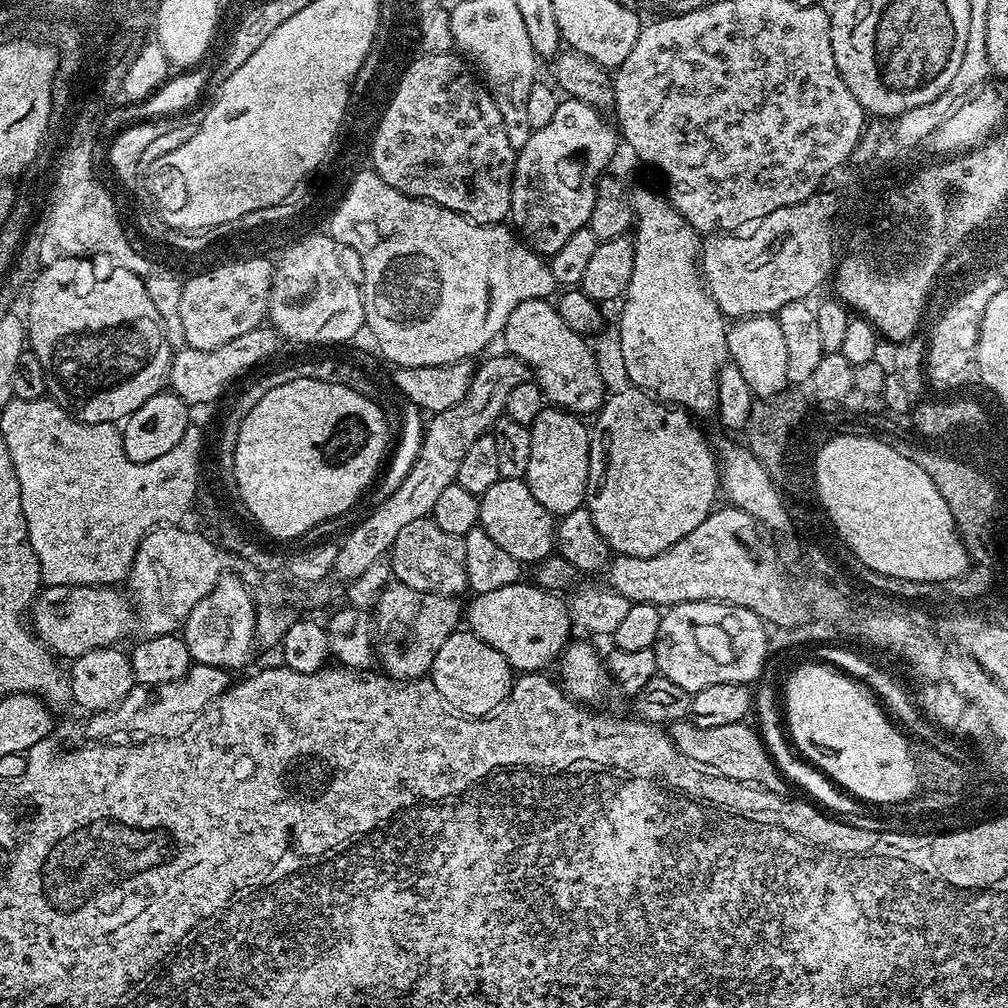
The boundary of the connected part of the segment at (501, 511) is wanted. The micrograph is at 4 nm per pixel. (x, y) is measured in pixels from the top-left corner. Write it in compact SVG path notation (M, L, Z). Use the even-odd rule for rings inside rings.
M502 480L494 482L490 490L479 496L480 523L479 528L486 530L506 554L520 561L524 566L535 566L547 556L553 555L556 547L557 517L530 494L530 486L524 480Z

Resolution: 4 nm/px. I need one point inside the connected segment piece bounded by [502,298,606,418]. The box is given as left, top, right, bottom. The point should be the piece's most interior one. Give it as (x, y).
(562, 363)

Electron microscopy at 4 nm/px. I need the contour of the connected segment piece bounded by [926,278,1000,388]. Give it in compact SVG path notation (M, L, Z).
M999 279L980 280L973 288L968 288L940 317L932 328L932 337L926 340L926 372L928 368L928 380L936 388L964 388L967 384L977 383L980 367L976 361L978 354L978 342L980 341L980 323L986 314L986 306L990 306L990 298L998 294L1000 289Z

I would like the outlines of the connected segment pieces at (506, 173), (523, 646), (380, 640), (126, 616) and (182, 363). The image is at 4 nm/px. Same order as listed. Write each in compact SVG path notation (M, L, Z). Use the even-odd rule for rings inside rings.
M451 51L420 54L420 57L417 58L416 56L411 61L406 71L399 77L398 82L400 82L400 85L397 86L396 93L394 91L391 93L390 99L386 104L388 109L383 109L375 131L370 136L370 155L372 154L370 168L380 175L386 183L389 183L390 186L404 192L406 195L423 197L440 207L445 207L446 210L456 211L458 215L465 216L466 219L472 220L474 223L499 225L509 219L512 211L512 175L516 165L517 151L510 146L510 141L506 138L506 127L503 126L502 116L499 114L494 97L491 96L488 88L477 79L473 69L467 64L468 69L459 59L464 61L455 51Z
M532 582L524 583L473 595L473 600L466 604L466 624L474 635L494 646L517 673L543 673L547 669L544 667L555 665L568 647L568 635L574 632L574 621L567 603L563 599L560 601L555 591L545 590Z
M399 582L384 585L374 601L374 656L383 671L393 680L419 680L427 677L432 670L432 663L442 650L442 642L450 633L457 631L462 624L462 604L456 596L435 596L429 592L419 592Z
M102 584L45 587L32 601L30 627L48 649L57 657L65 656L68 662L94 648L119 645L119 640L128 632L133 612L129 597L124 597L120 590L119 587Z
M261 326L214 350L198 350L185 346L172 357L171 391L181 396L190 406L208 404L227 390L231 380L238 379L247 368L252 368L259 360L266 359L275 350L276 340L278 341L277 333L271 327Z

